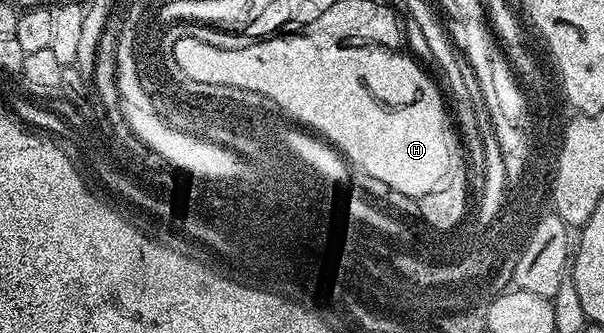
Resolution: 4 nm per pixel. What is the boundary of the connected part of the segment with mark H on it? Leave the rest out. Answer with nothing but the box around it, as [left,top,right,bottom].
[173,35,464,199]

